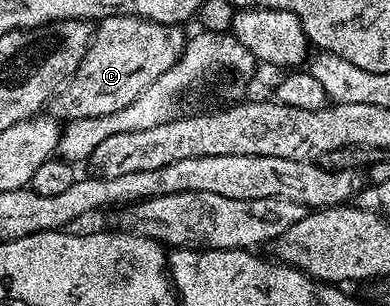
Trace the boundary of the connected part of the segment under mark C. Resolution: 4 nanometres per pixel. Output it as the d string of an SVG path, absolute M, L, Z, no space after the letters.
M106 16L97 21L90 38L90 45L78 69L52 101L53 115L66 122L80 118L93 118L97 115L109 114L114 110L121 110L129 103L136 102L136 98L148 86L152 86L152 82L160 77L160 74L181 58L188 39L187 33L184 34L182 31L181 27L157 24L155 20L148 20L144 16Z

